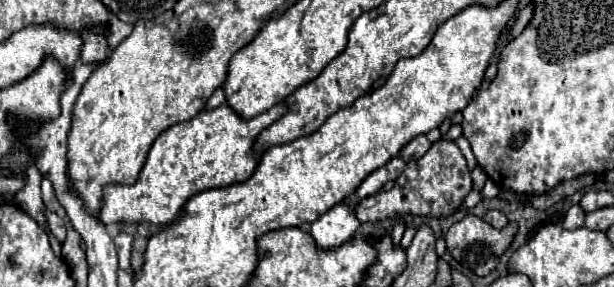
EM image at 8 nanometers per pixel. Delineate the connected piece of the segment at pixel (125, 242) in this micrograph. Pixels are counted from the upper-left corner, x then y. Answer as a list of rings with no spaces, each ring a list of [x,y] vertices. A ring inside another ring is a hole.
[[[118,233],[114,237],[114,245],[116,245],[116,253],[118,253],[118,259],[120,259],[120,267],[122,269],[130,269],[132,241],[134,241],[134,237],[128,235],[128,233]]]

